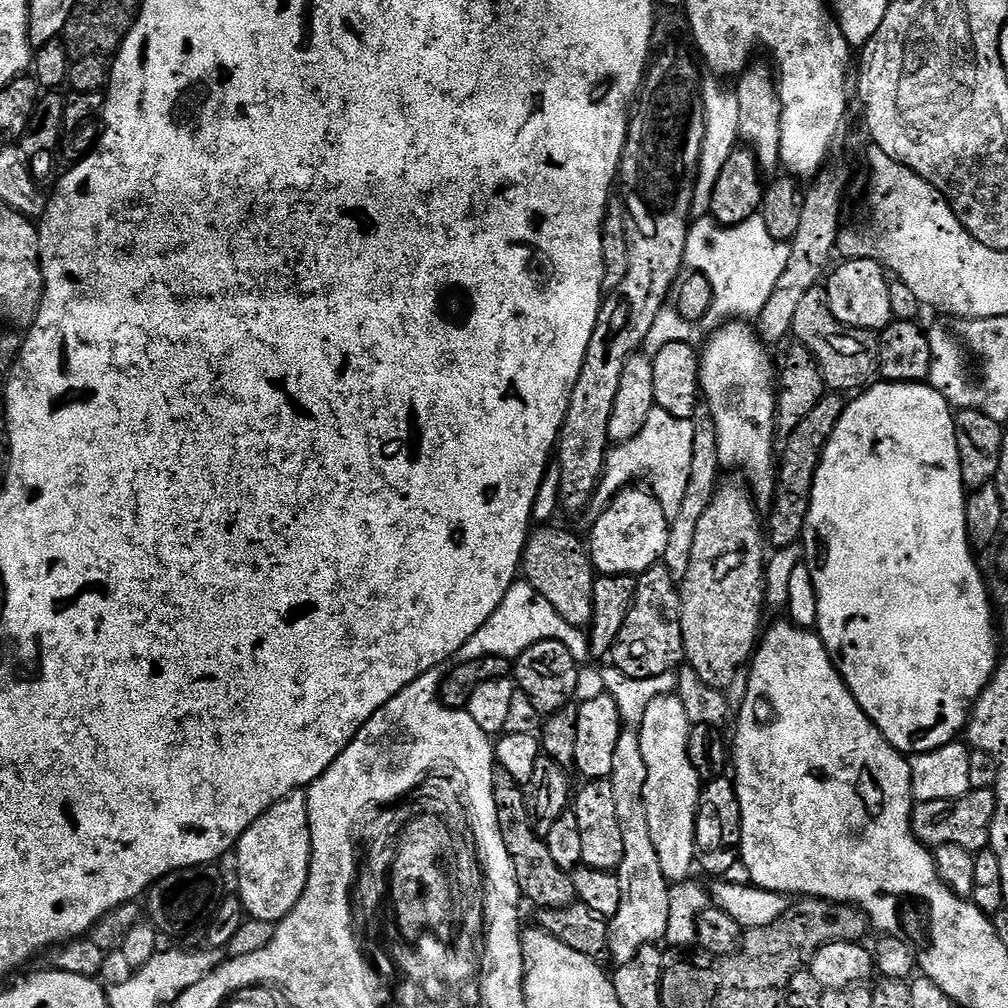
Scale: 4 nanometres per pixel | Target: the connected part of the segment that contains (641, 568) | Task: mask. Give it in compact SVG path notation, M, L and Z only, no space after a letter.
M640 486L623 488L595 517L592 537L586 547L592 557L592 566L601 576L635 576L661 563L668 541L669 521L658 497Z

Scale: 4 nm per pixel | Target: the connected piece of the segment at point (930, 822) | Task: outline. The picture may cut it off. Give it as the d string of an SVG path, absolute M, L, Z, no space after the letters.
M974 788L957 800L917 803L912 809L912 833L921 844L934 850L938 846L953 844L970 850L973 854L983 852L992 843L992 823L996 817L996 793L991 788Z

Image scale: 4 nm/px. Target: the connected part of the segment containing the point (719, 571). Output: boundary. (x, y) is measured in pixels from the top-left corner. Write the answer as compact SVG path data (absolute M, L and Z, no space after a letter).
M721 483L716 489L716 493L712 496L710 506L706 510L706 514L702 514L701 520L698 522L698 530L694 533L694 550L690 550L690 570L686 570L684 579L679 581L680 585L680 621L682 622L682 642L684 643L684 659L687 667L694 670L694 674L698 674L698 678L702 678L702 682L706 682L706 686L714 686L715 688L725 690L730 686L737 675L738 670L742 670L751 661L758 643L758 637L761 635L760 619L765 619L765 563L766 552L766 532L762 527L762 516L758 511L758 505L749 489L743 483L727 484Z

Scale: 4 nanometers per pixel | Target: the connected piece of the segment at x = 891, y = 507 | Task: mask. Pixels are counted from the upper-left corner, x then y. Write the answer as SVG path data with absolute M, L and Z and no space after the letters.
M876 382L867 390L861 391L855 397L856 401L849 403L845 407L842 418L838 422L838 426L834 430L834 434L830 438L830 442L824 451L824 457L820 460L820 465L816 471L814 478L814 486L812 487L812 497L810 498L810 514L806 518L806 526L802 543L805 548L804 559L810 570L810 574L814 578L814 590L818 594L818 618L816 619L816 628L820 641L826 646L826 650L836 662L836 669L840 672L840 677L846 682L846 686L854 694L854 698L858 702L858 706L868 717L871 718L877 730L882 733L892 744L893 748L901 754L919 754L922 752L933 752L942 746L953 743L957 739L956 736L965 731L966 725L971 717L972 709L976 700L984 692L984 688L992 681L992 675L996 672L996 665L1001 659L1002 653L996 645L996 620L992 617L994 613L994 601L988 591L985 573L976 565L974 549L970 545L967 534L967 506L966 489L962 482L962 466L960 465L960 455L958 454L958 442L956 441L956 417L954 409L948 404L946 398L931 387L927 382L921 384L894 384L891 382Z

